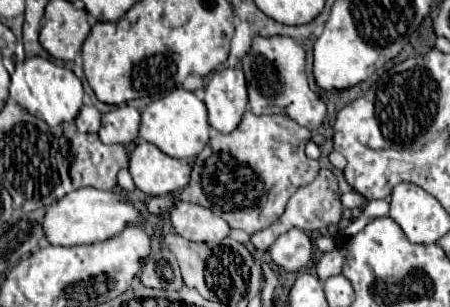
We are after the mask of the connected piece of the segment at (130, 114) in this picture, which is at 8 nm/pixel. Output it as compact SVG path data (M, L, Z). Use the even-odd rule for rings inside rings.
M121 104L111 112L103 114L99 138L105 144L129 144L137 138L139 122L141 122L139 110L127 104Z

